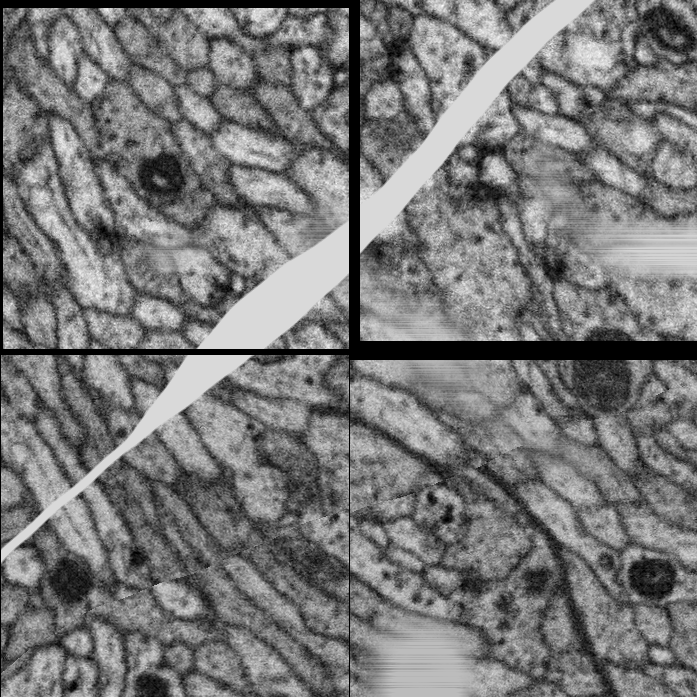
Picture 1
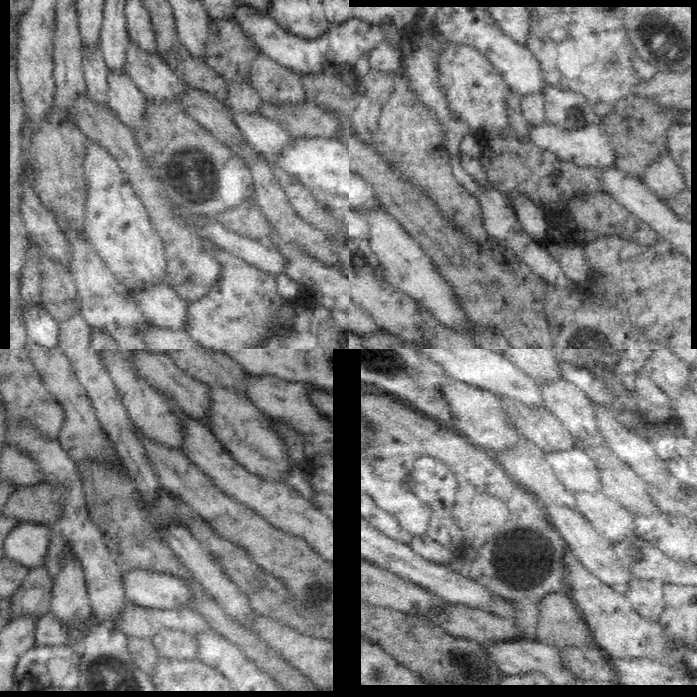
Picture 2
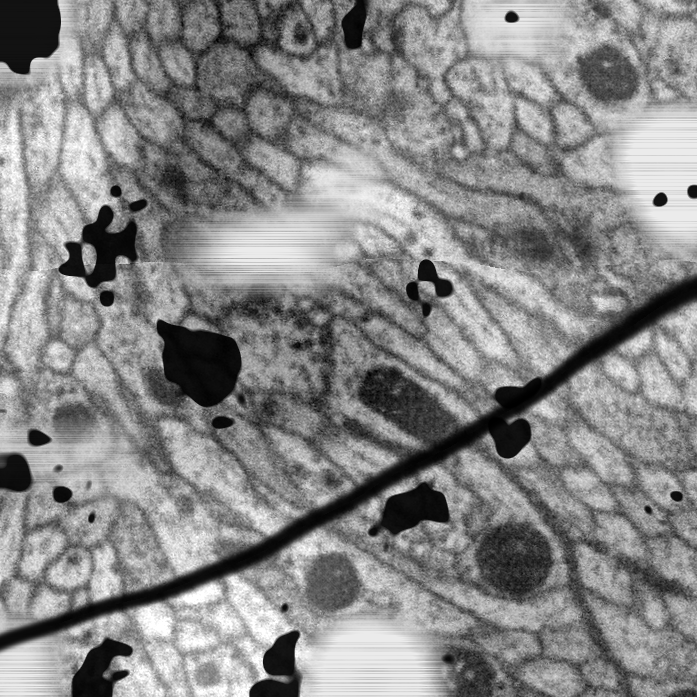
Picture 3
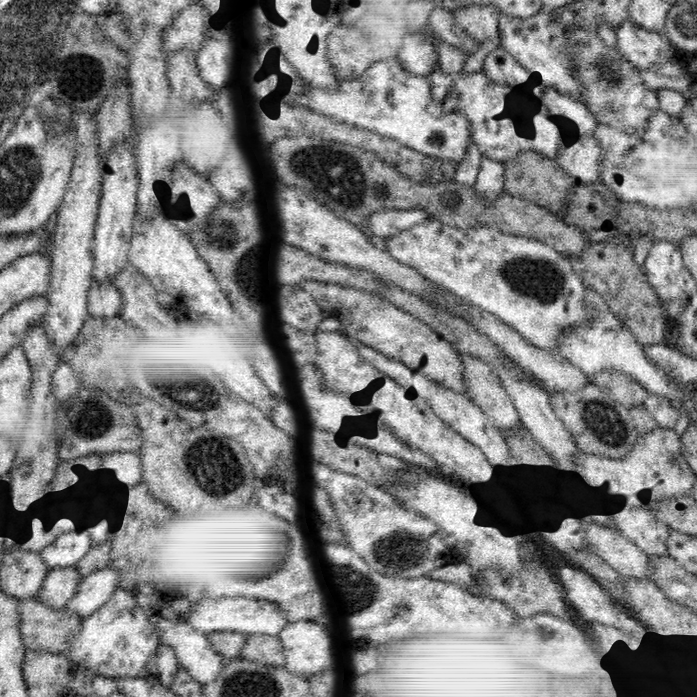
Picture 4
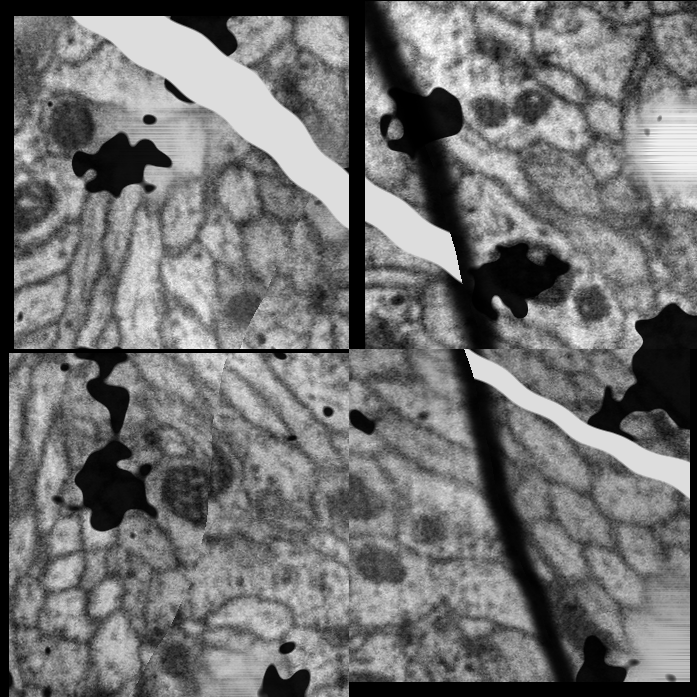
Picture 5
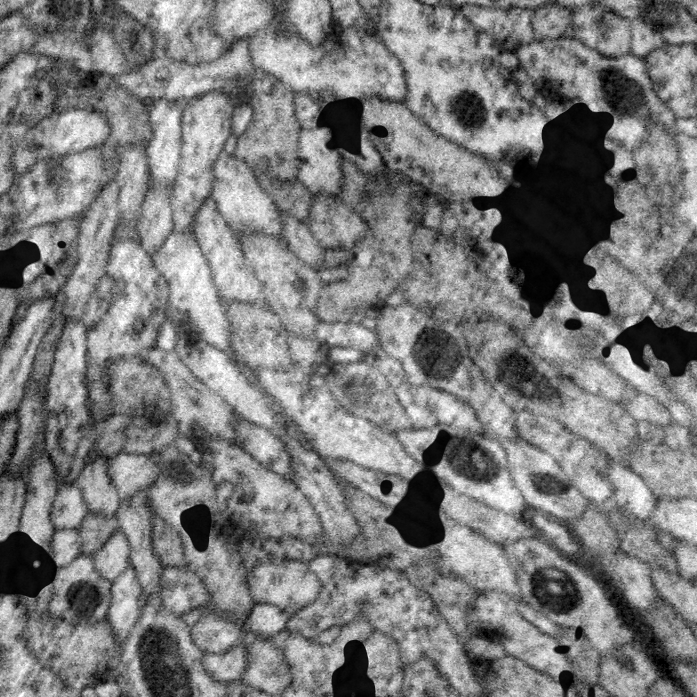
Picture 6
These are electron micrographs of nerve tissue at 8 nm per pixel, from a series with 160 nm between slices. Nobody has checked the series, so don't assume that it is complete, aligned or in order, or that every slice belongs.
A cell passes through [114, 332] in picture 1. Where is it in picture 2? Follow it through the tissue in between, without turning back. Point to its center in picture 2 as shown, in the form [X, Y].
[179, 344]

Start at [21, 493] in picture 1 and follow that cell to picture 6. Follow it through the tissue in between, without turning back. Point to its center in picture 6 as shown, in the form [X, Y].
[132, 473]

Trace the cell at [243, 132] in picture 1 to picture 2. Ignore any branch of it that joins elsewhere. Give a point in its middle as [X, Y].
[323, 164]

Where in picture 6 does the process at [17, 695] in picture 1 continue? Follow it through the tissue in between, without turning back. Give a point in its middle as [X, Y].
[111, 561]

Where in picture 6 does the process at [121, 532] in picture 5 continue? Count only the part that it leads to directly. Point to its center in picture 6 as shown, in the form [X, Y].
[168, 545]

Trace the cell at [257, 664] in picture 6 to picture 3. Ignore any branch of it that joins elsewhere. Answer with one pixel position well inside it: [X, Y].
[224, 619]

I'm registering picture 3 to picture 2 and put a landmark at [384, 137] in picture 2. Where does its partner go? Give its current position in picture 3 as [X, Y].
[383, 139]

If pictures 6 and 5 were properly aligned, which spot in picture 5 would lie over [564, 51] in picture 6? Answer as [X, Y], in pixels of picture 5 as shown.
[571, 31]

